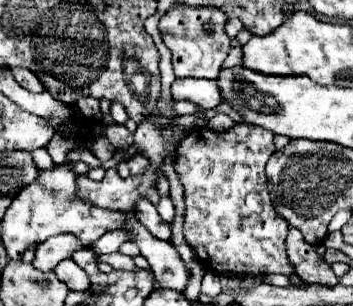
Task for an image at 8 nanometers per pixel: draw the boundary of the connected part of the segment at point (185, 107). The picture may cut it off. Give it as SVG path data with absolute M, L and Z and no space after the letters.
M173 100L173 116L185 116L185 114L195 114L197 106L189 100Z

